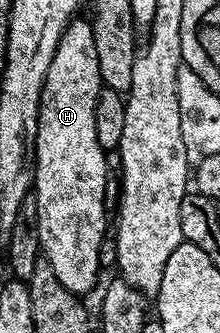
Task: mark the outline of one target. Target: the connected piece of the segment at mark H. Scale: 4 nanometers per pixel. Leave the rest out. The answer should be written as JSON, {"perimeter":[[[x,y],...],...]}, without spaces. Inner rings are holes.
{"perimeter":[[[73,18],[62,33],[46,73],[38,113],[34,194],[43,258],[70,293],[84,297],[102,275],[99,245],[106,232],[104,194],[108,191],[108,163],[104,160],[106,152],[98,145],[92,116],[92,104],[98,101],[102,86],[98,52],[91,22],[80,18]]]}

